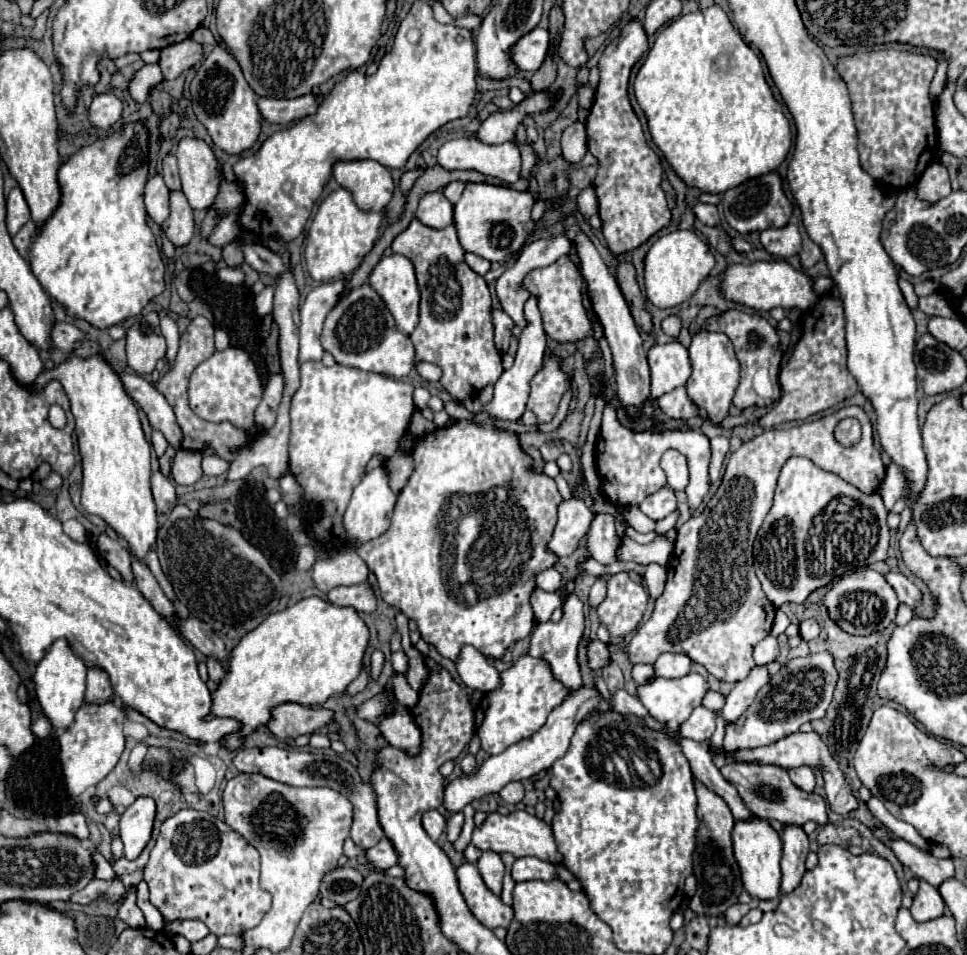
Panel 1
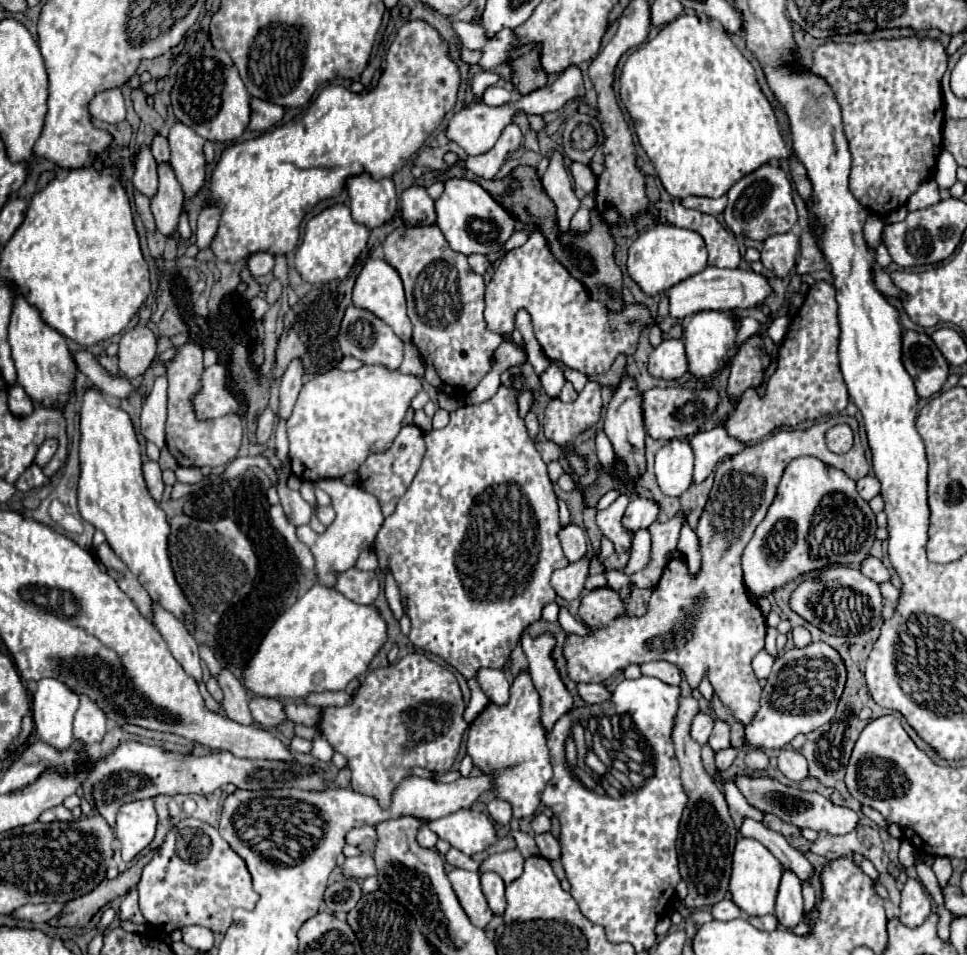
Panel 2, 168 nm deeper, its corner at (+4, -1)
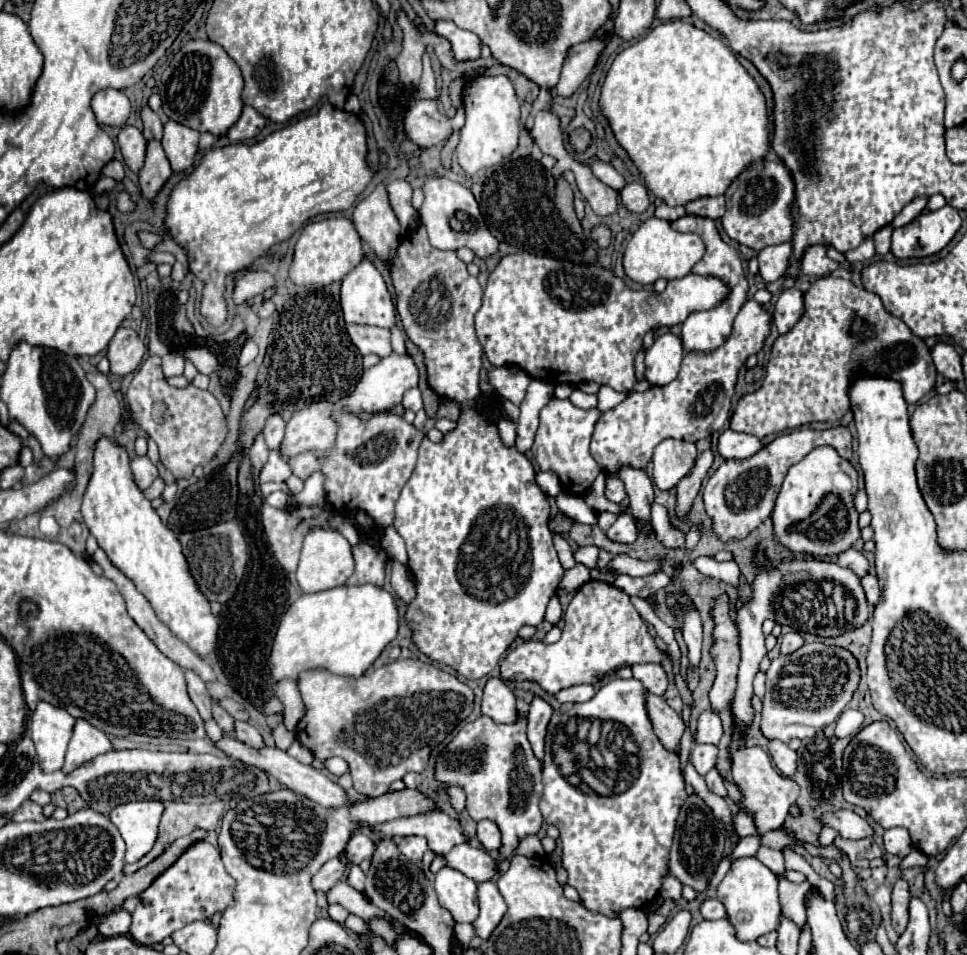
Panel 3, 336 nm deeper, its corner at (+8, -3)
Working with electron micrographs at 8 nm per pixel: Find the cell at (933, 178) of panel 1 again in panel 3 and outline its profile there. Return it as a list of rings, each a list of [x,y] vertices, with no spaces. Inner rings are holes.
[[[917,197],[917,199],[913,199],[893,221],[891,221],[891,225],[893,227],[903,227],[905,223],[909,223],[909,221],[913,221],[917,215],[921,215],[923,213],[923,209],[925,209],[925,205],[927,205],[927,197]]]

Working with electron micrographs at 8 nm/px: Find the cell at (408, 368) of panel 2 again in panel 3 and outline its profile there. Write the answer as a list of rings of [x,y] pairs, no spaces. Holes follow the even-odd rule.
[[[393,327],[391,329],[391,343],[393,343],[393,351],[397,355],[405,355],[405,337],[403,337],[403,331],[399,327]]]

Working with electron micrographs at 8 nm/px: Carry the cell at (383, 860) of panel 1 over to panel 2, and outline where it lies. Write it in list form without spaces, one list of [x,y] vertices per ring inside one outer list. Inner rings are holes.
[[[359,855],[359,857],[347,857],[341,865],[341,871],[345,877],[365,879],[375,875],[375,861],[371,855]]]

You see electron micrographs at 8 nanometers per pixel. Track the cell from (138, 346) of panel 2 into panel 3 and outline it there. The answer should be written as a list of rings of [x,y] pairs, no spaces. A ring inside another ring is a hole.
[[[119,327],[107,347],[111,373],[119,377],[133,373],[141,365],[145,353],[147,353],[147,347],[141,341],[141,337],[133,329]]]

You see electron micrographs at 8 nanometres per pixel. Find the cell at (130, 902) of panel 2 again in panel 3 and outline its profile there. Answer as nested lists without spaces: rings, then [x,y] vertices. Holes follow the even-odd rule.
[[[121,909],[121,911],[113,911],[105,917],[105,921],[101,921],[99,925],[99,933],[103,937],[113,937],[113,935],[127,935],[129,933],[129,925],[131,925],[131,913]]]

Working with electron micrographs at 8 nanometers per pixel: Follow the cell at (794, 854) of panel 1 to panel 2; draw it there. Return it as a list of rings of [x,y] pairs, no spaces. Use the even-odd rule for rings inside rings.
[[[785,871],[781,877],[781,887],[777,895],[775,917],[787,929],[797,927],[803,921],[803,897],[801,897],[801,881],[791,871]]]

